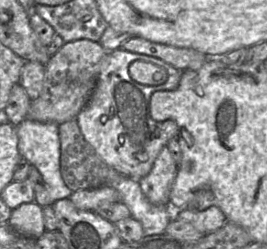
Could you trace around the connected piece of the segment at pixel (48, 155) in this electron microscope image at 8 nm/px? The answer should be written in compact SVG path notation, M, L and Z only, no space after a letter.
M30 119L16 126L19 154L39 170L48 186L51 205L72 193L60 172L58 126L56 122L42 123Z

